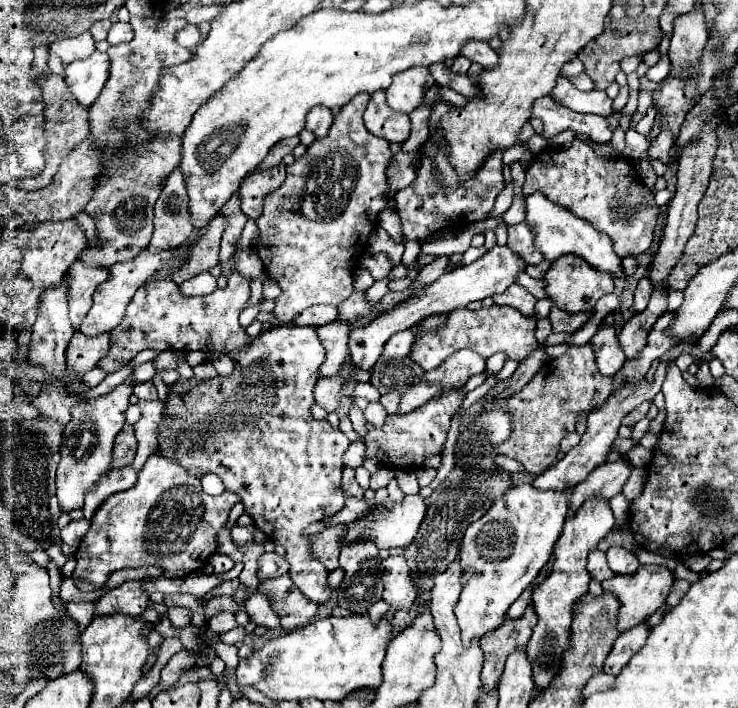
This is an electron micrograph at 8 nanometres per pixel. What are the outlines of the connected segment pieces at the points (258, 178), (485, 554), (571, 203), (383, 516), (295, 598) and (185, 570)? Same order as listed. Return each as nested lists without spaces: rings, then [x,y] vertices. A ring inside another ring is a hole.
[[[281,166],[271,170],[255,170],[241,184],[241,210],[249,218],[259,218],[263,212],[263,200],[275,192],[285,180],[285,170]]]
[[[527,482],[511,486],[501,502],[507,508],[501,520],[487,520],[485,512],[467,528],[463,536],[461,560],[465,582],[461,598],[455,606],[455,616],[459,620],[465,646],[469,646],[471,638],[481,638],[485,632],[501,626],[507,608],[523,594],[523,590],[547,564],[569,508],[565,492],[541,492]]]
[[[573,142],[569,150],[561,150],[559,154],[539,153],[525,172],[523,194],[531,194],[535,190],[543,192],[555,204],[571,210],[577,218],[587,220],[595,230],[607,234],[619,258],[647,252],[653,242],[653,228],[659,210],[653,194],[647,194],[641,178],[637,176],[635,166],[631,166],[625,158],[617,158],[617,162],[603,160],[583,142]],[[641,200],[645,200],[649,208],[639,208]]]
[[[419,494],[405,496],[403,504],[391,504],[389,508],[379,506],[375,512],[371,512],[367,518],[361,518],[353,528],[349,528],[345,542],[351,538],[359,538],[359,530],[371,522],[371,534],[375,534],[375,544],[379,548],[397,548],[407,546],[425,516],[425,504]]]
[[[287,574],[275,580],[263,580],[257,586],[257,592],[267,596],[271,608],[277,612],[281,620],[281,630],[285,632],[301,628],[307,622],[313,622],[317,614],[317,606],[311,606],[311,602],[307,602],[307,598],[303,598],[303,594],[295,590],[295,584]]]
[[[161,452],[151,454],[145,466],[139,470],[139,480],[131,490],[123,494],[115,494],[103,502],[103,506],[91,518],[91,528],[83,536],[75,560],[77,566],[73,570],[75,586],[83,592],[103,588],[107,576],[121,568],[137,568],[137,566],[157,566],[165,572],[165,576],[187,576],[191,572],[201,570],[215,552],[215,534],[223,522],[227,522],[229,510],[239,500],[239,495],[225,490],[219,496],[210,496],[201,490],[201,482],[197,476],[191,476],[183,466],[175,464],[171,458],[165,458]]]

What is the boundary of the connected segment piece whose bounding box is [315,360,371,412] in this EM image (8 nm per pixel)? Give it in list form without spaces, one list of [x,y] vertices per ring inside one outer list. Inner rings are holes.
[[[347,360],[337,374],[317,380],[315,400],[317,400],[317,404],[319,404],[321,408],[325,408],[327,412],[333,412],[333,410],[336,410],[337,406],[339,406],[341,388],[345,388],[351,378],[353,378],[355,382],[367,382],[370,377],[370,372],[357,368],[351,360]]]

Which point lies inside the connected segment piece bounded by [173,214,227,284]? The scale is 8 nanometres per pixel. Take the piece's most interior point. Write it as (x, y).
(204, 253)

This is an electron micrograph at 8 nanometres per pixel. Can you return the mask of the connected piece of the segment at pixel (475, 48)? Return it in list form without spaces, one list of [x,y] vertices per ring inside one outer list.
[[[471,42],[467,46],[463,46],[463,52],[461,52],[465,58],[469,58],[471,62],[477,62],[481,64],[485,70],[493,70],[497,66],[497,52],[491,50],[491,46],[487,42]]]

